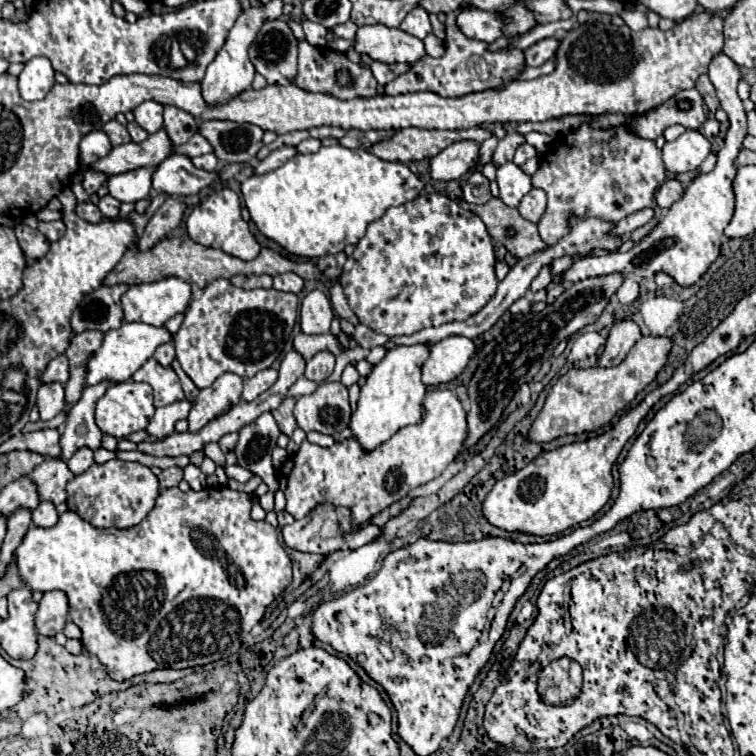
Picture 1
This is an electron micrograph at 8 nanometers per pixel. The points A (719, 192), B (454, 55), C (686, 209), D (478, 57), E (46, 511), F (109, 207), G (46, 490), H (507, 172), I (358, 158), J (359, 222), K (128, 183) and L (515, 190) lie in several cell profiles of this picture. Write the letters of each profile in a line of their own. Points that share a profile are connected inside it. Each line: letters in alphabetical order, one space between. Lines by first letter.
A C
B D
E
F
G
H L
I J
K

